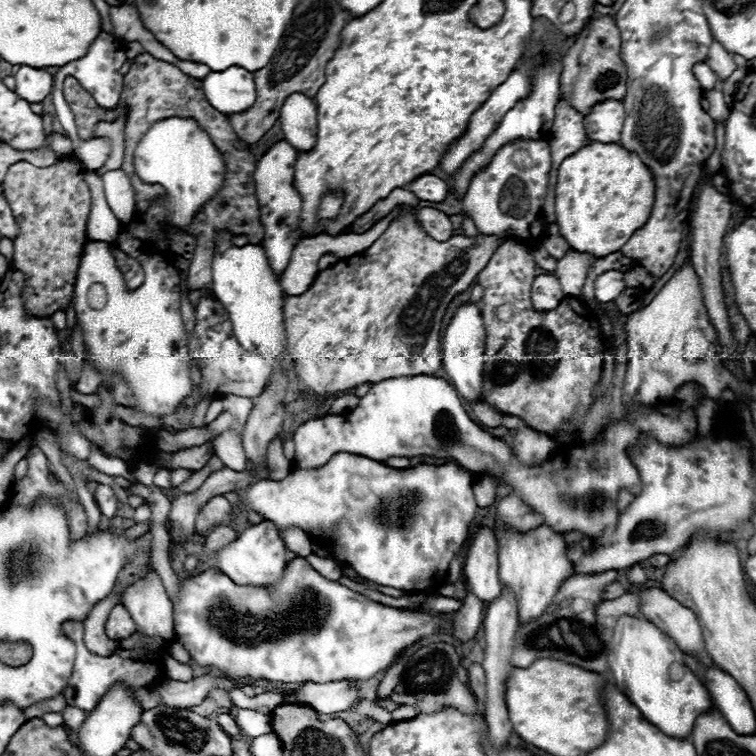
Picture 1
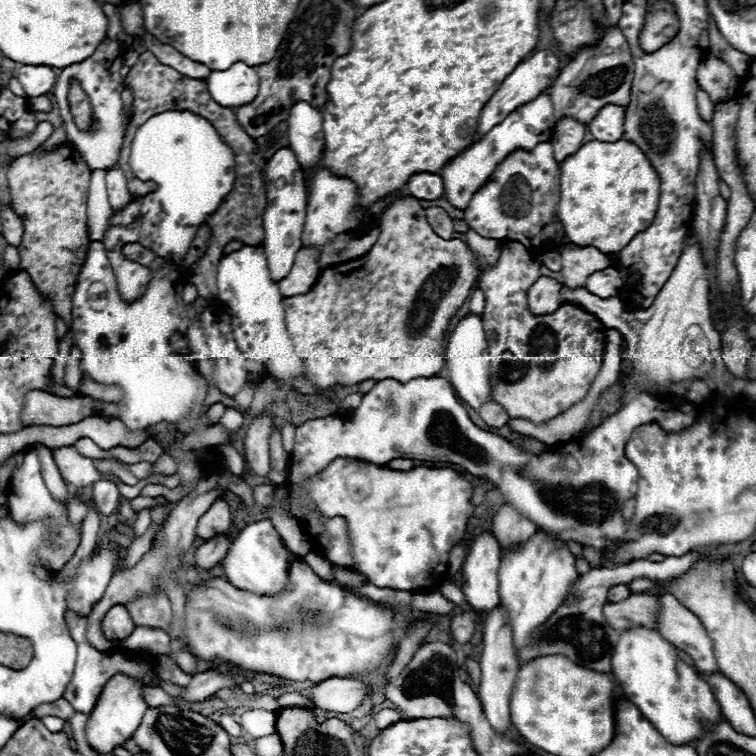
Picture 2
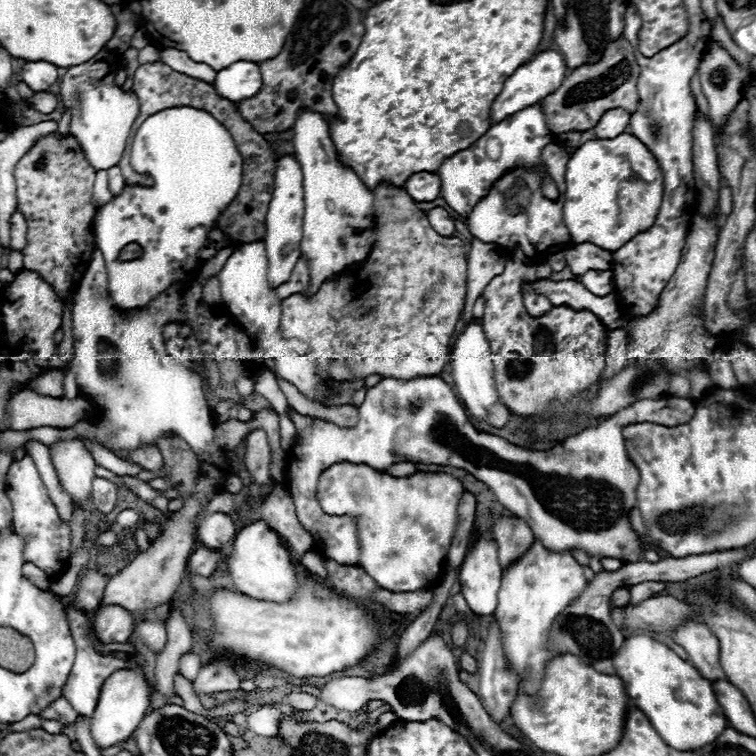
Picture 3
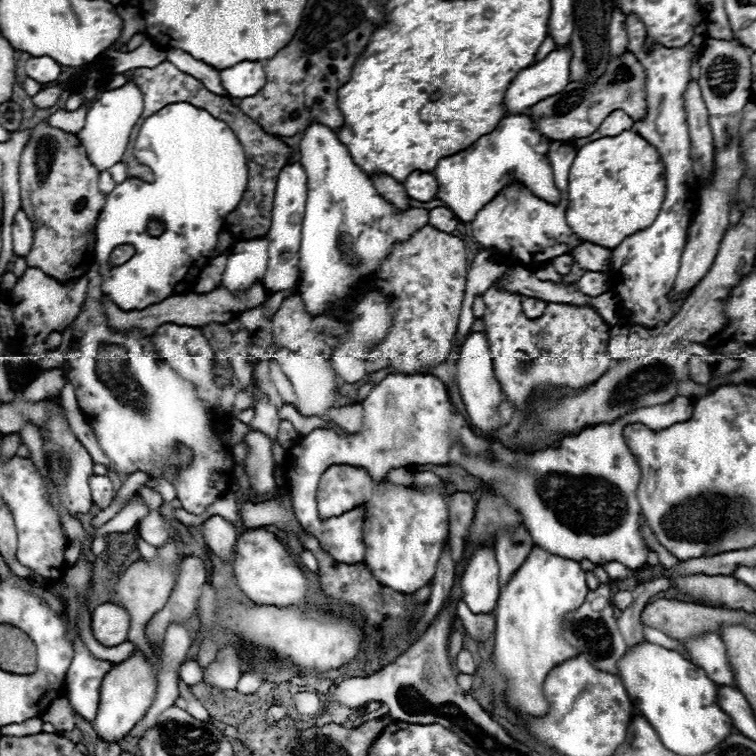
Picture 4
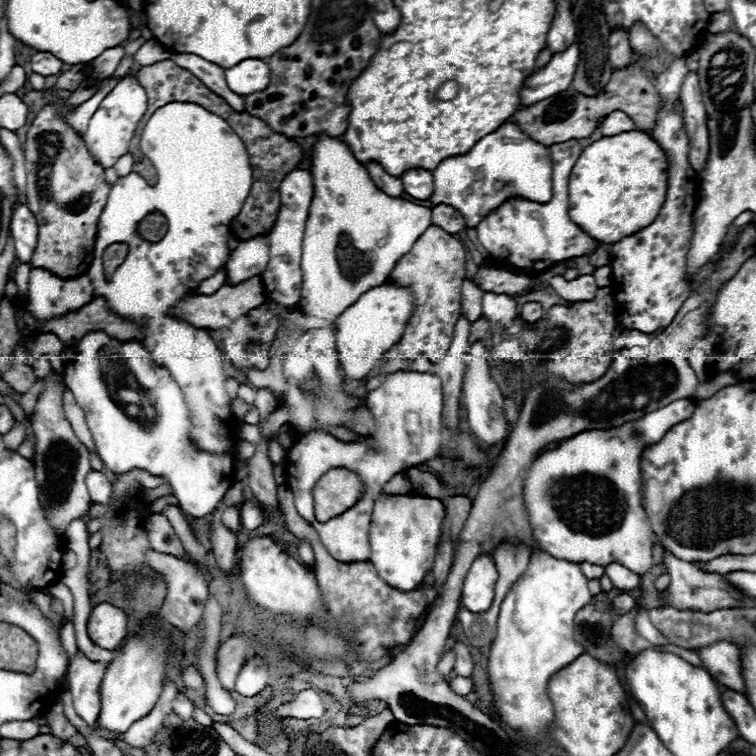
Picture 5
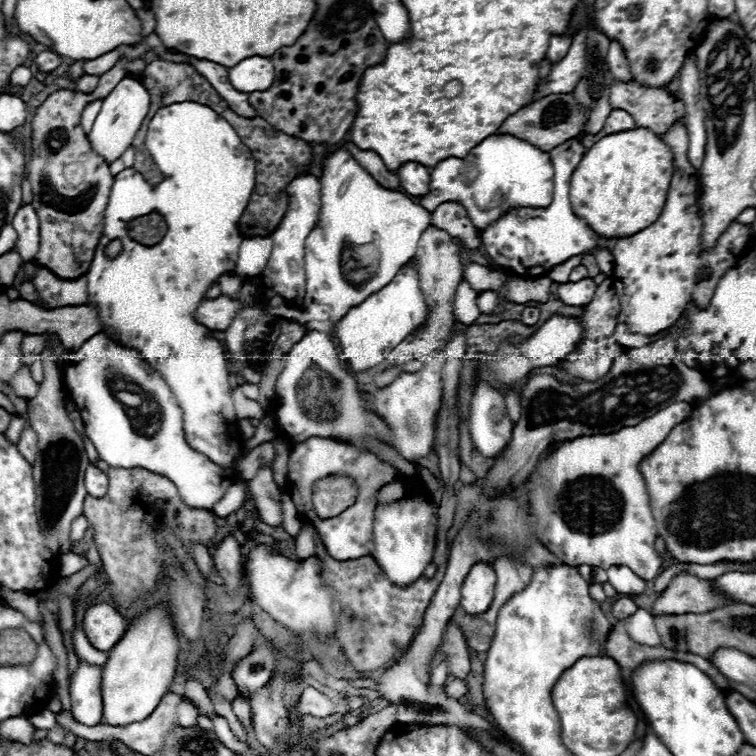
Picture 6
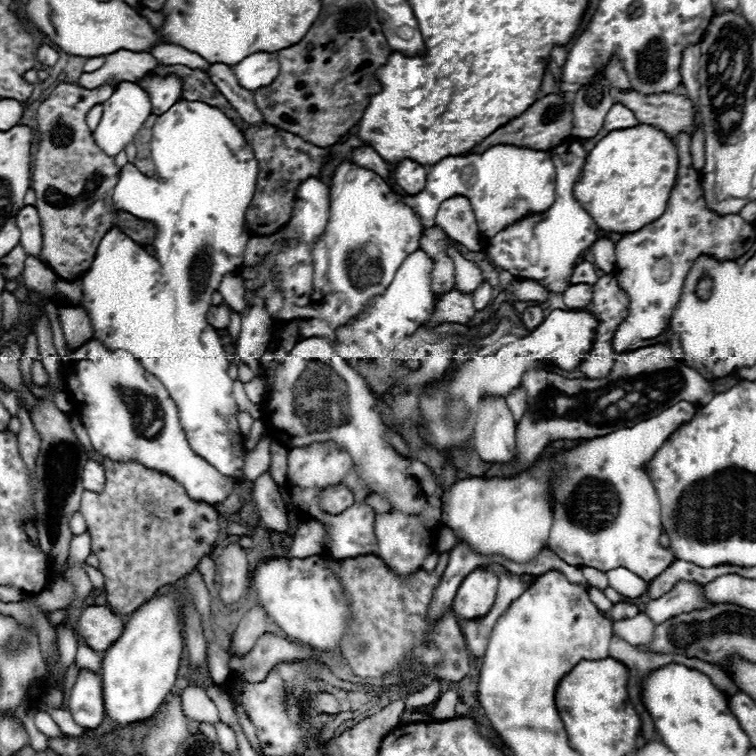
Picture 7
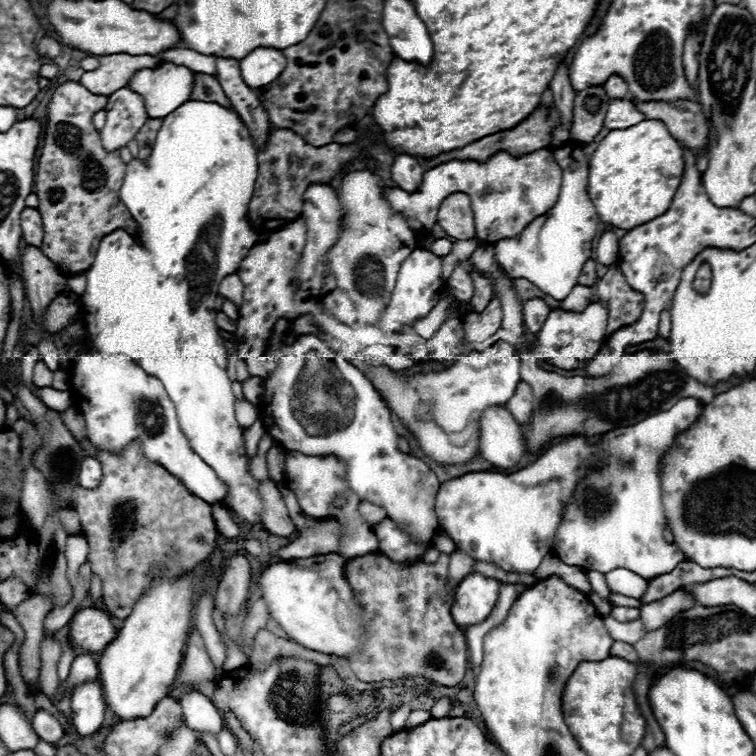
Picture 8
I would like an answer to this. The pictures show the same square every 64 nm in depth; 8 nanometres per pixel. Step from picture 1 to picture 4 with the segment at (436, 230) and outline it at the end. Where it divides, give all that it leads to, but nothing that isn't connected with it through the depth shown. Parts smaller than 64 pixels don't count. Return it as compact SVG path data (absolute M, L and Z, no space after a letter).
M434 208L434 210L428 212L428 218L430 218L430 224L432 224L436 230L446 232L446 234L454 232L454 230L456 230L456 224L458 224L458 218L456 218L454 212L448 210L448 208Z

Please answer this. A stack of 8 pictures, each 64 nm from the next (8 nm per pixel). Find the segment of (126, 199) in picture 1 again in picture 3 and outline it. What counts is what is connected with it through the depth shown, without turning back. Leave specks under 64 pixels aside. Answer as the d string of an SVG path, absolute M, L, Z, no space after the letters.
M112 166L112 168L108 170L108 184L110 184L112 196L120 196L120 192L122 192L122 188L124 188L126 184L124 184L124 178L122 178L122 170L120 170L118 166Z

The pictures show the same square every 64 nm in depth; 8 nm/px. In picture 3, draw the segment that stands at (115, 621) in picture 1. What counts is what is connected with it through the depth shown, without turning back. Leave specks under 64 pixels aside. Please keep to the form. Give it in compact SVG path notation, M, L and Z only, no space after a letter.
M106 606L96 612L94 628L104 644L126 642L134 630L134 618L122 606Z

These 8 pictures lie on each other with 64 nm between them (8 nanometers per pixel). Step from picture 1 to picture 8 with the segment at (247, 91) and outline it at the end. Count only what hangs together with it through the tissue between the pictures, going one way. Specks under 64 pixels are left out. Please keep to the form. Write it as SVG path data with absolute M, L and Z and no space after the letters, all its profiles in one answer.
M258 48L252 50L246 58L242 58L240 74L246 86L258 88L276 80L278 74L284 70L284 66L286 66L286 58L282 58L282 50Z

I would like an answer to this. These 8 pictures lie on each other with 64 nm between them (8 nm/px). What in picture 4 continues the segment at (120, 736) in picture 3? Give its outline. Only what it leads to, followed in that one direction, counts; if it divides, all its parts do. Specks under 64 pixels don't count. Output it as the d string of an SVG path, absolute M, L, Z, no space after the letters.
M136 650L130 658L116 664L100 686L100 704L98 714L92 720L92 728L104 742L118 742L124 736L130 734L130 730L136 726L138 720L144 718L146 710L152 706L156 696L156 674L152 670L152 664Z

